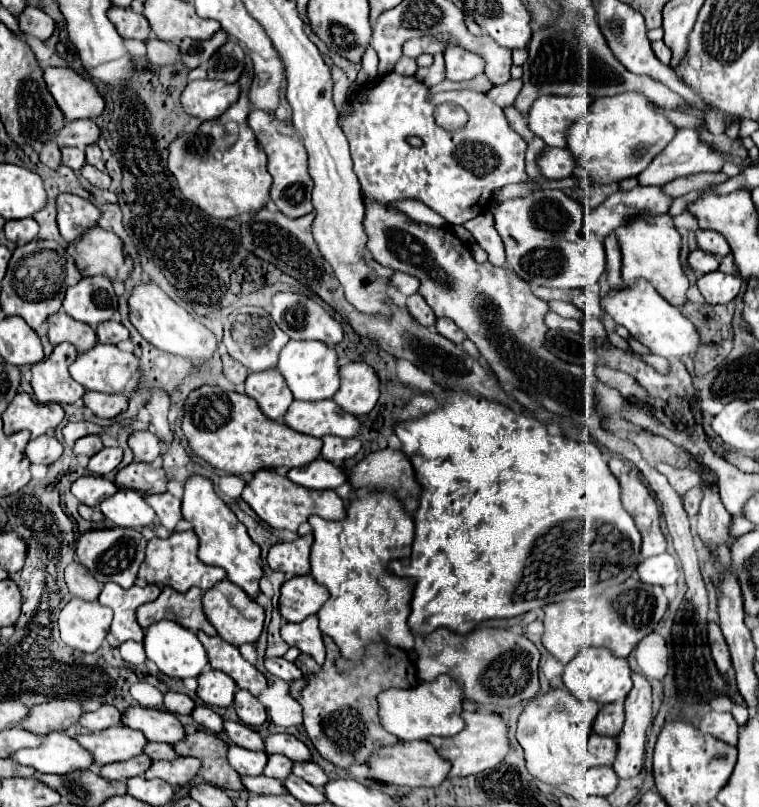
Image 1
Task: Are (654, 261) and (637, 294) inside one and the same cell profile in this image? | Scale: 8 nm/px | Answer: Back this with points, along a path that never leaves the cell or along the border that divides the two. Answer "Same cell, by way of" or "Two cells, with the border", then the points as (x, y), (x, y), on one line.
Two cells, with the border (624, 285), (631, 287), (632, 283), (640, 279), (646, 280), (650, 285), (653, 285), (653, 288), (669, 304), (681, 309)

